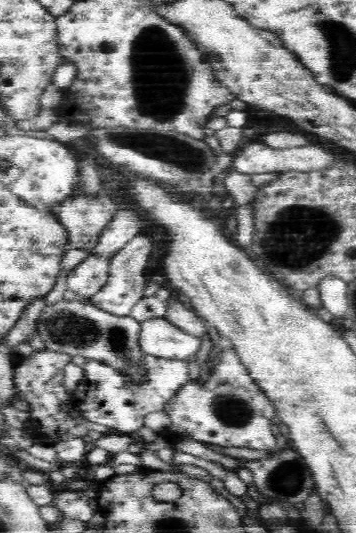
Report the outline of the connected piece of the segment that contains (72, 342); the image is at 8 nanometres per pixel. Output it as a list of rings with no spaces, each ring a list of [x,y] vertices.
[[[59,300],[45,305],[35,320],[35,332],[47,348],[62,349],[71,356],[100,358],[111,366],[125,366],[137,362],[142,352],[139,350],[140,322],[132,316],[115,316],[87,301]]]

